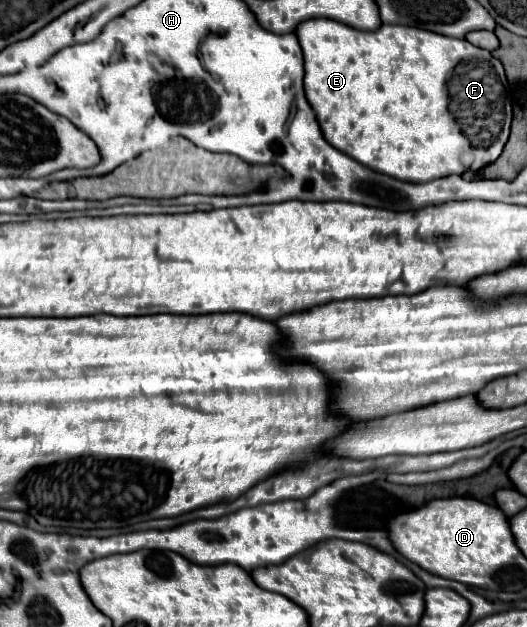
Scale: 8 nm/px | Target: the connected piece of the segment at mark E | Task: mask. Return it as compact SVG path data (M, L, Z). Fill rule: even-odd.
M331 18L305 20L297 26L295 34L305 56L305 94L317 114L323 136L331 146L351 156L353 160L397 180L429 182L451 174L463 174L465 170L477 172L501 156L505 142L495 142L487 150L471 146L469 138L463 136L459 124L449 112L449 92L447 92L447 80L451 78L453 68L461 60L471 58L491 60L493 66L497 66L499 80L507 86L503 64L497 58L493 58L491 52L473 46L465 38L459 40L451 36L441 36L421 28L383 24L373 32L363 32L347 24L339 24L337 20ZM465 152L473 156L469 168L461 164L461 156Z

